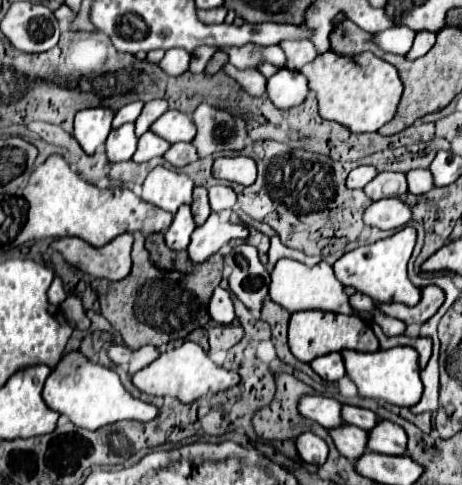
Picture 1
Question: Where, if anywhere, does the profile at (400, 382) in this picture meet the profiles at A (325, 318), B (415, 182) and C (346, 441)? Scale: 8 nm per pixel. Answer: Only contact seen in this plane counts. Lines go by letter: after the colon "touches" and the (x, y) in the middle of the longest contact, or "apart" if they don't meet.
A: touches (359, 351)
B: apart
C: apart

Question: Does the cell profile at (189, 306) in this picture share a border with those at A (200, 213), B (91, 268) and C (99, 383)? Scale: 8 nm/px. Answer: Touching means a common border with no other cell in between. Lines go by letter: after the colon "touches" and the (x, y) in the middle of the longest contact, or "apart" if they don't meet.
A: apart
B: touches (128, 272)
C: apart

